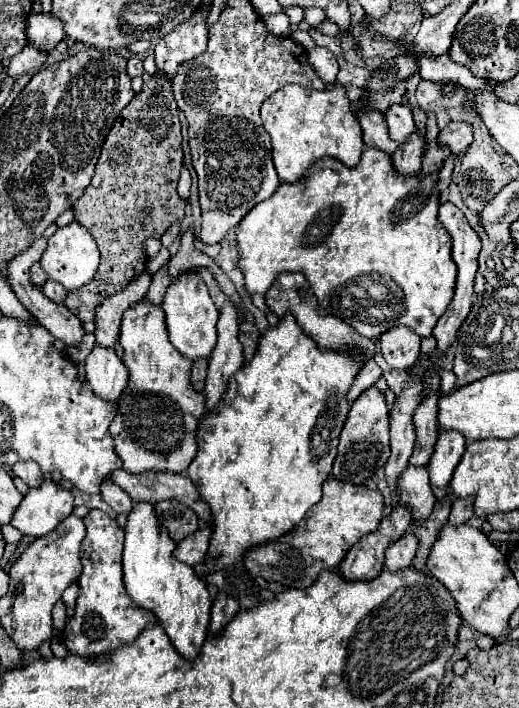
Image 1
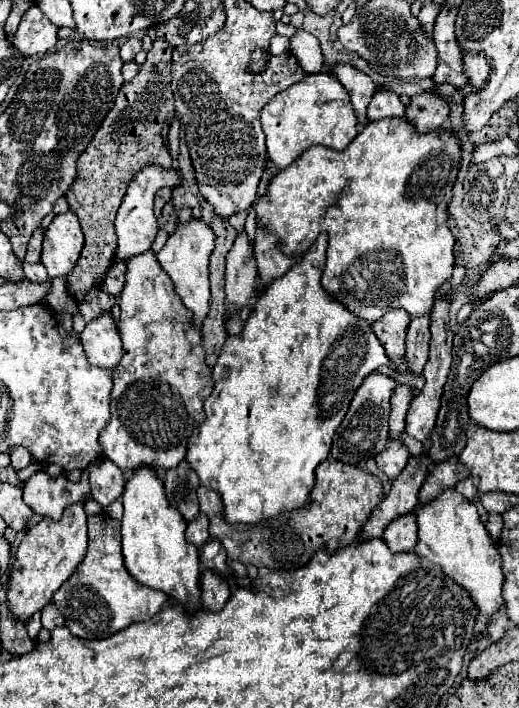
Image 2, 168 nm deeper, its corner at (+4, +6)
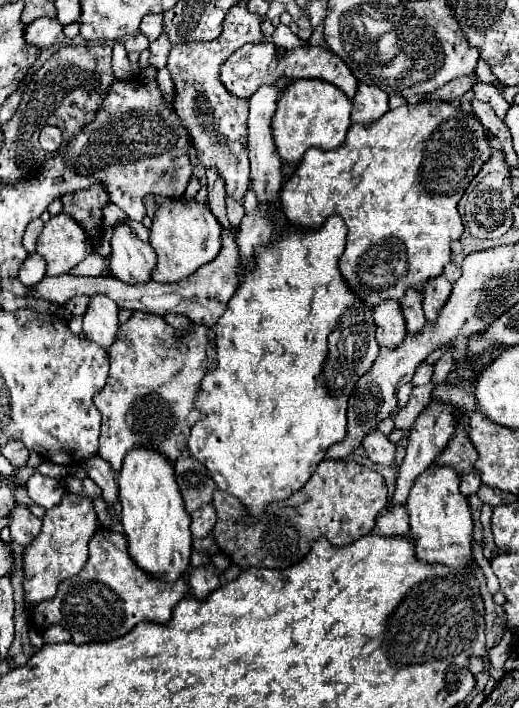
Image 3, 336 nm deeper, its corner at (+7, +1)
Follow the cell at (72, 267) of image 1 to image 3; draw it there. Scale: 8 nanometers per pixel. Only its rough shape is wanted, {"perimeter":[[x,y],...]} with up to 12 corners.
{"perimeter":[[74,219],[44,225],[36,253],[64,275],[92,253]]}

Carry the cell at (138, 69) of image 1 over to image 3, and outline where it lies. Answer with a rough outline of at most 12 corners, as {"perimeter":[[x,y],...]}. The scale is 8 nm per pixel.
{"perimeter":[[142,33],[128,37],[124,47],[128,53],[140,53],[148,47]]}

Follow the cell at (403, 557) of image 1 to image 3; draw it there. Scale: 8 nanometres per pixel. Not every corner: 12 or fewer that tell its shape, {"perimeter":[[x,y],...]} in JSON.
{"perimeter":[[404,505],[384,511],[376,521],[384,537],[406,537],[408,511]]}

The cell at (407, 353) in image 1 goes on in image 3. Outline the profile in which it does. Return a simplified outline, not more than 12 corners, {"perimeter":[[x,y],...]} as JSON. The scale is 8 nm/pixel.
{"perimeter":[[400,303],[374,309],[380,347],[396,349],[406,337]]}

